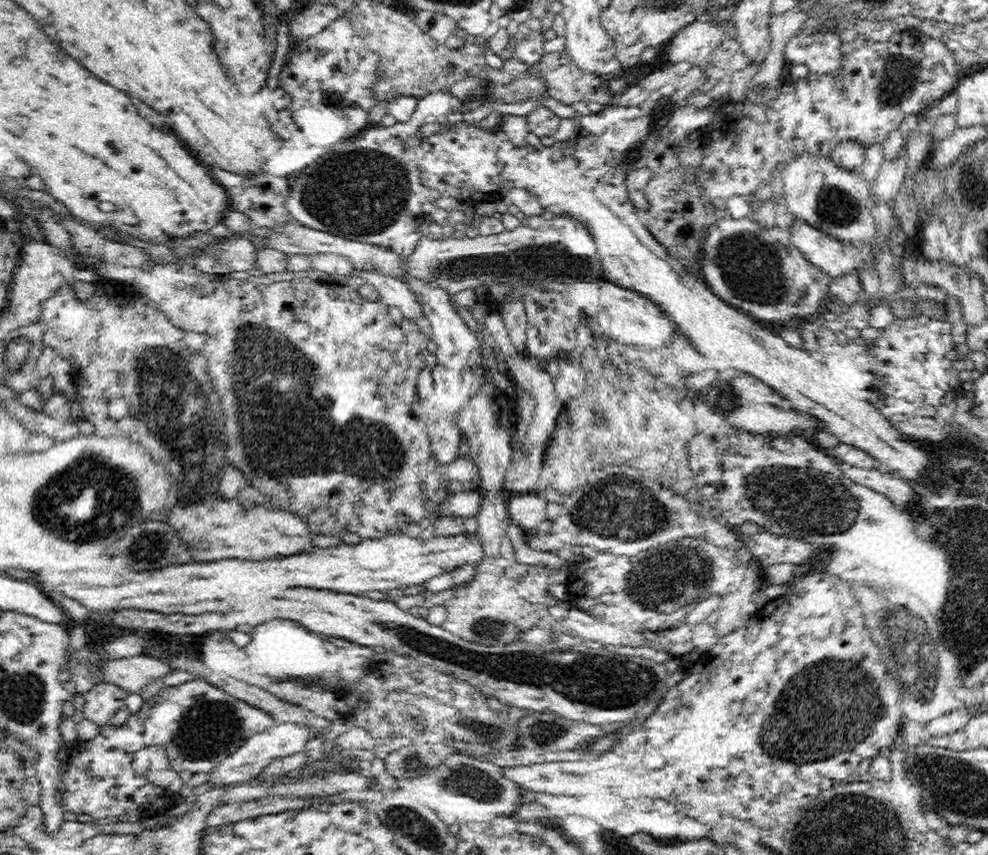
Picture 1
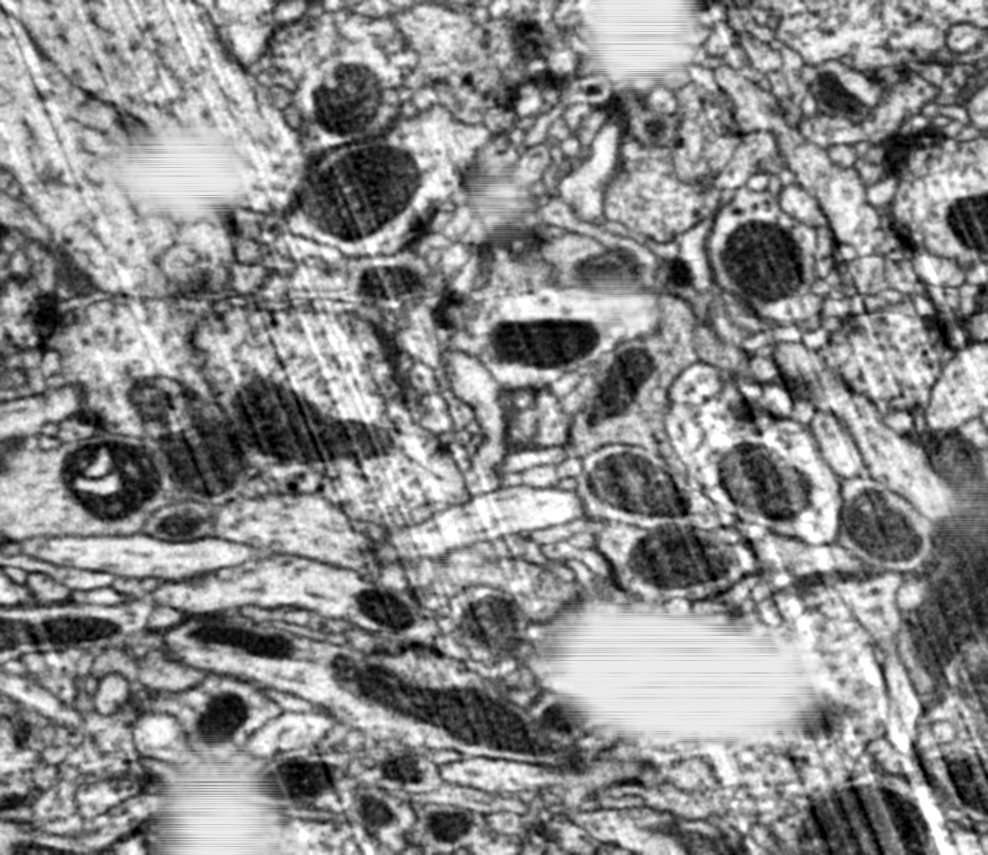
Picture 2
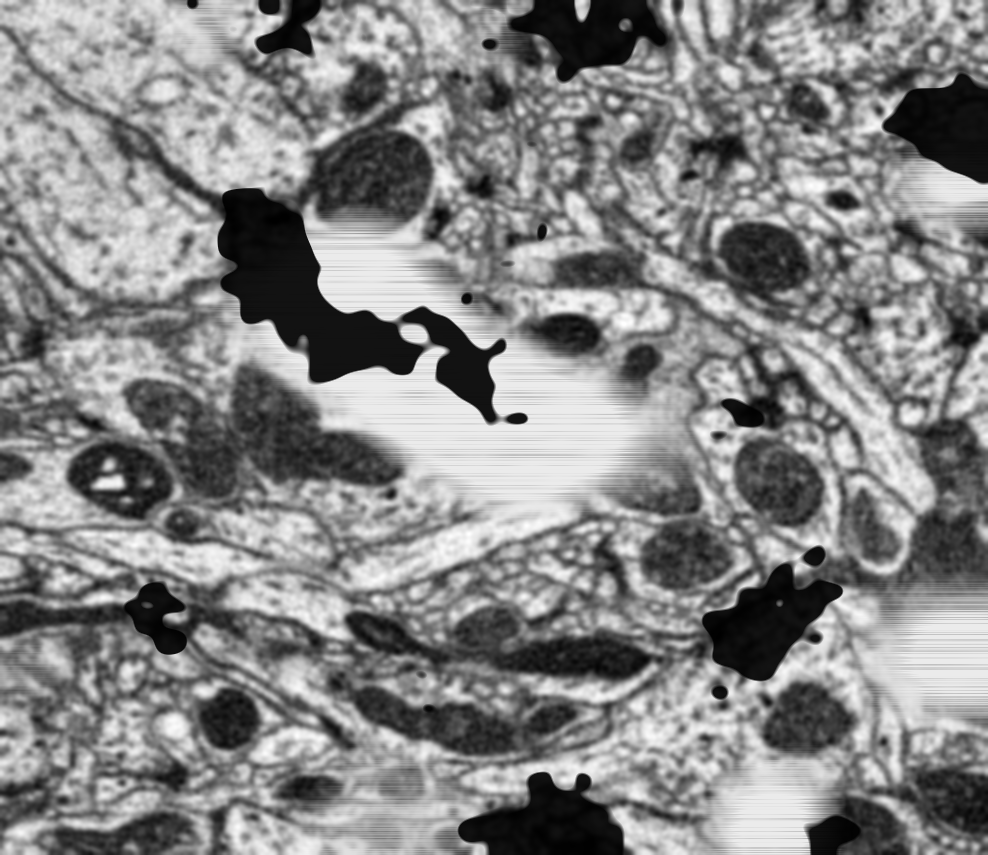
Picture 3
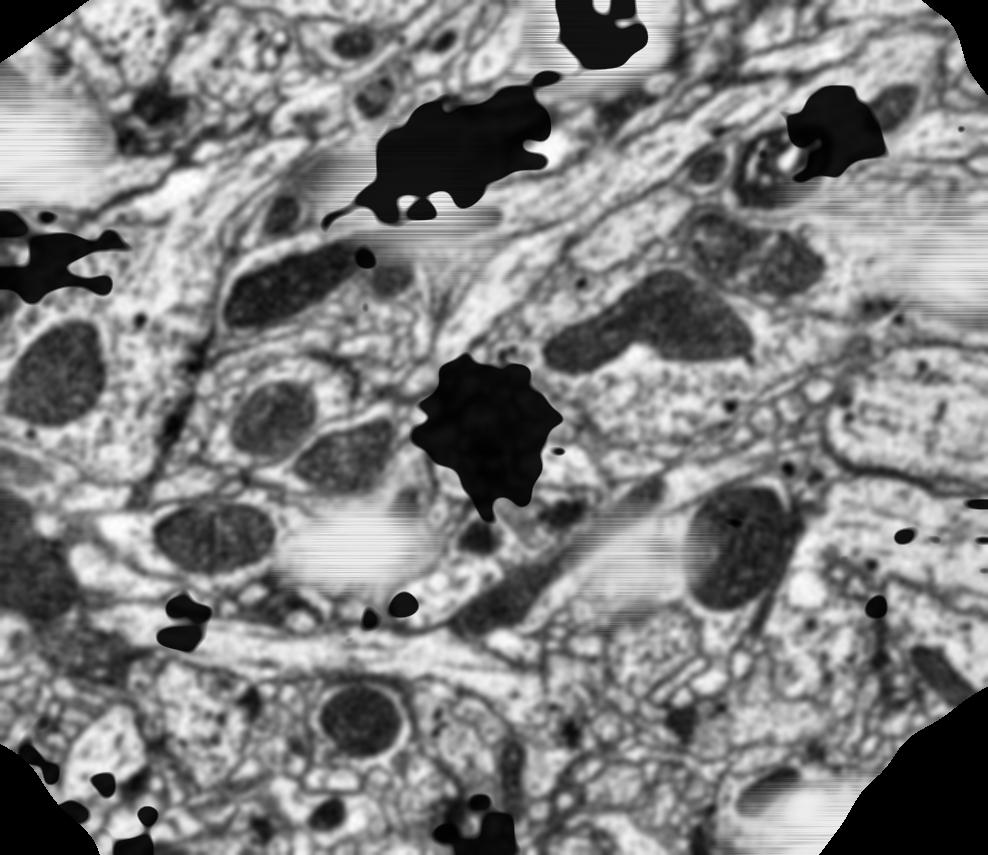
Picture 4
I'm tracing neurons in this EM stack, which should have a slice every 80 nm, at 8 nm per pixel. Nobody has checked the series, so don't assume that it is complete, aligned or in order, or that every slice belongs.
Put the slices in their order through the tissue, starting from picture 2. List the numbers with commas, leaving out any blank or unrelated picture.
2, 3, 4, 1

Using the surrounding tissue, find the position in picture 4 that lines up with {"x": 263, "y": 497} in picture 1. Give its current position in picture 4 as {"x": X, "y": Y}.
{"x": 641, "y": 262}

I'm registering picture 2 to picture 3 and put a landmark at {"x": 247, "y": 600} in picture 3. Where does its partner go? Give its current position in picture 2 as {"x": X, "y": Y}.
{"x": 248, "y": 593}

